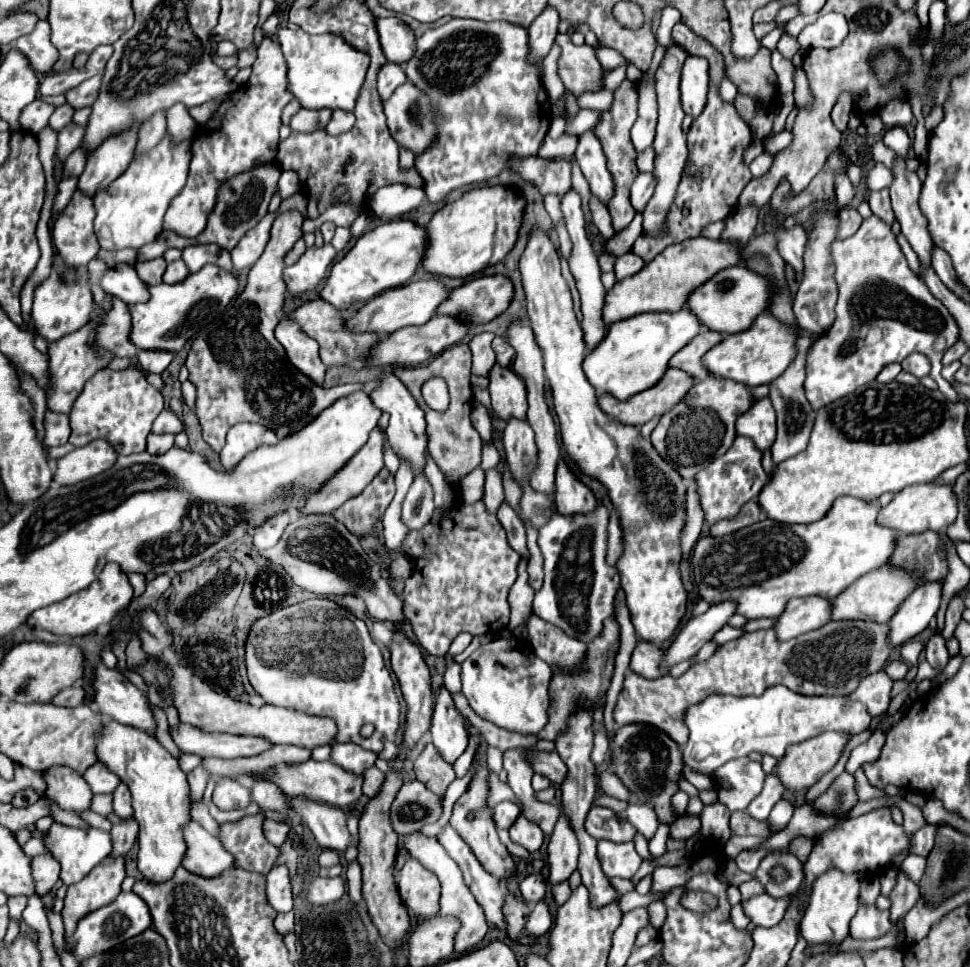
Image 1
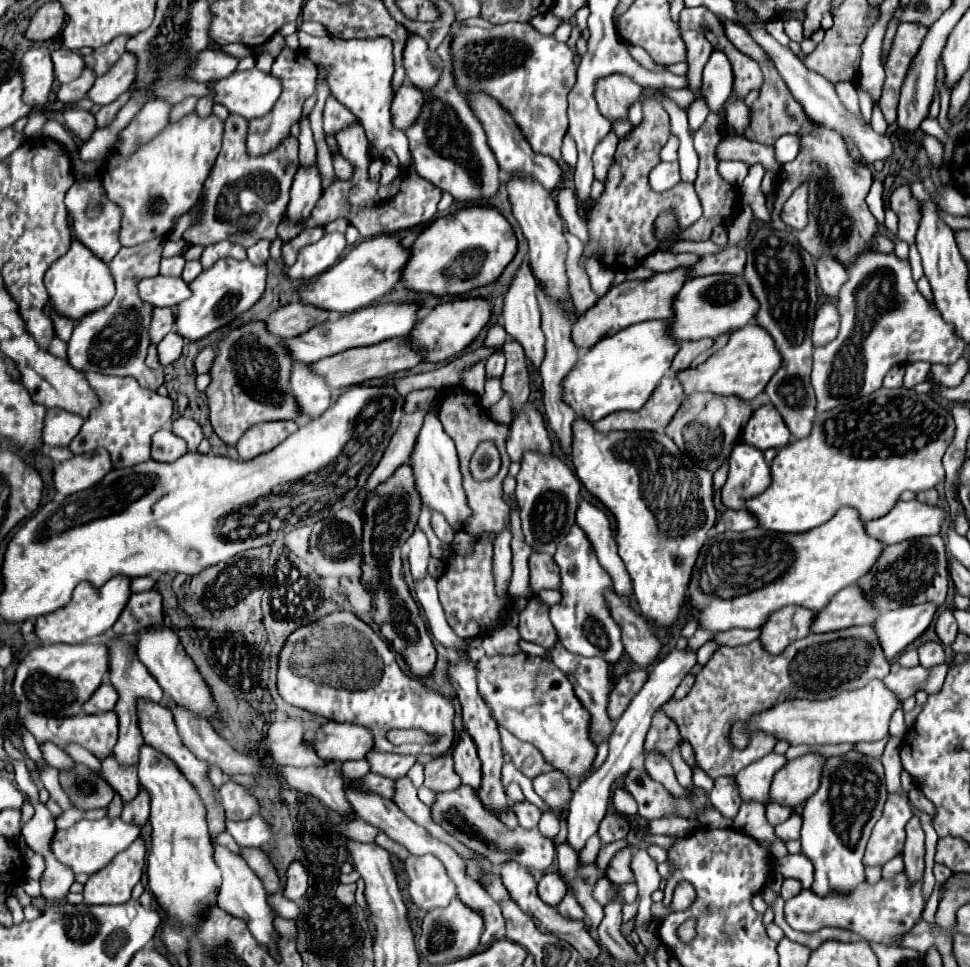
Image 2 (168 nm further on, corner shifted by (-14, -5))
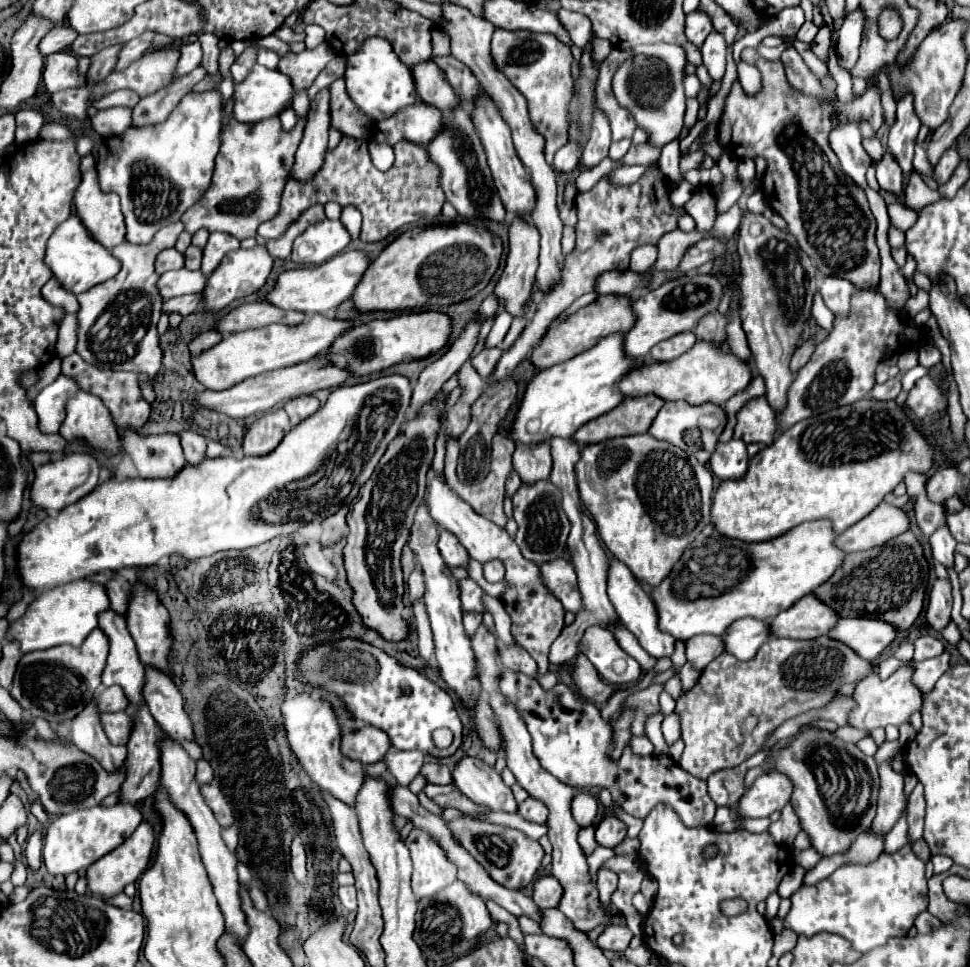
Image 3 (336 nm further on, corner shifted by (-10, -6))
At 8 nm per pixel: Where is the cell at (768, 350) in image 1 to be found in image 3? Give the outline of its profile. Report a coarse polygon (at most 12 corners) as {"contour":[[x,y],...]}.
{"contour":[[697,341],[675,361],[621,379],[627,397],[725,405],[745,391],[749,361]]}

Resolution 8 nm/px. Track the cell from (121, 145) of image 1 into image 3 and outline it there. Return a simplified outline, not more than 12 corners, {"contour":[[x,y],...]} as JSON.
{"contour":[[197,67],[133,107],[131,127],[163,123],[195,83]]}

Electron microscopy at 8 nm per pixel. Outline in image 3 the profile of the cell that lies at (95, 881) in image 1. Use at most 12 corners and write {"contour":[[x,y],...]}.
{"contour":[[153,827],[137,831],[87,869],[87,889],[109,901],[135,883],[153,851]]}

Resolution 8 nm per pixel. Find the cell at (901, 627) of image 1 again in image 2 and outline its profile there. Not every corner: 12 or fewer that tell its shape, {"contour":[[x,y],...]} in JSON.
{"contour":[[935,604],[879,614],[871,626],[893,660],[929,628]]}

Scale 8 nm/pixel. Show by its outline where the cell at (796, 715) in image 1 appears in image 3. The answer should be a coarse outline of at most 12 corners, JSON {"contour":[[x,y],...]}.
{"contour":[[911,667],[859,681],[847,723],[871,733],[921,709]]}

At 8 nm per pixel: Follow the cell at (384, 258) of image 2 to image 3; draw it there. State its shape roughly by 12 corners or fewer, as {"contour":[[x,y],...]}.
{"contour":[[349,249],[319,267],[279,275],[267,301],[331,315],[371,265]]}

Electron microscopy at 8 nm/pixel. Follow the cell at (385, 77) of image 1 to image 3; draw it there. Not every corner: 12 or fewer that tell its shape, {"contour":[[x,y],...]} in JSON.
{"contour":[[429,103],[403,107],[377,123],[377,143],[427,145],[441,123]]}

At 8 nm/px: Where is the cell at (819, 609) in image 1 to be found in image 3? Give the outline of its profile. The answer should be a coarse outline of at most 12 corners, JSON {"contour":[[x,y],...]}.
{"contour":[[753,617],[725,633],[725,651],[747,661],[771,639],[771,625]]}

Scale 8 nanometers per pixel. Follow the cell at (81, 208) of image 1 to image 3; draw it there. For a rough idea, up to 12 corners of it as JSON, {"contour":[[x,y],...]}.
{"contour":[[93,154],[81,157],[75,213],[107,251],[125,241],[119,195],[101,191]]}

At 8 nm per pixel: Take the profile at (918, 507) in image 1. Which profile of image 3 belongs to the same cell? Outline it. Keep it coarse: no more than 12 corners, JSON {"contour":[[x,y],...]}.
{"contour":[[881,503],[837,539],[845,553],[879,547],[905,533],[901,507]]}

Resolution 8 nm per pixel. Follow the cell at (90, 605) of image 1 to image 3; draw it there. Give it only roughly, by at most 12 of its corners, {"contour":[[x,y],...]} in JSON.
{"contour":[[87,579],[41,593],[9,627],[21,653],[79,647],[111,609]]}

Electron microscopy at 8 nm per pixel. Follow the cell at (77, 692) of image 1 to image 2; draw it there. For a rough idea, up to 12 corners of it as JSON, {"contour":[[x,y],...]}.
{"contour":[[101,684],[83,704],[87,714],[101,714],[115,708],[119,700],[111,684]]}

